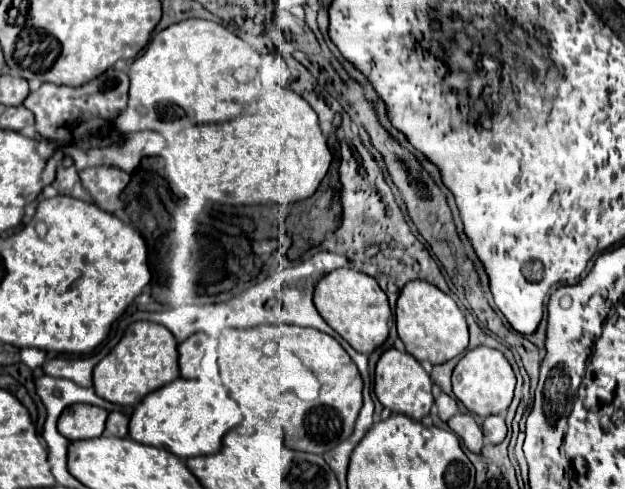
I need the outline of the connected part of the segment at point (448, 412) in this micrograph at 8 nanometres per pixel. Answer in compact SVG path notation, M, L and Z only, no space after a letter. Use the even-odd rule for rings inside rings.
M444 392L436 398L436 408L438 408L438 416L440 416L444 422L446 422L450 416L454 416L454 414L456 414L456 410L458 410L456 400L454 400L452 396L444 394Z

